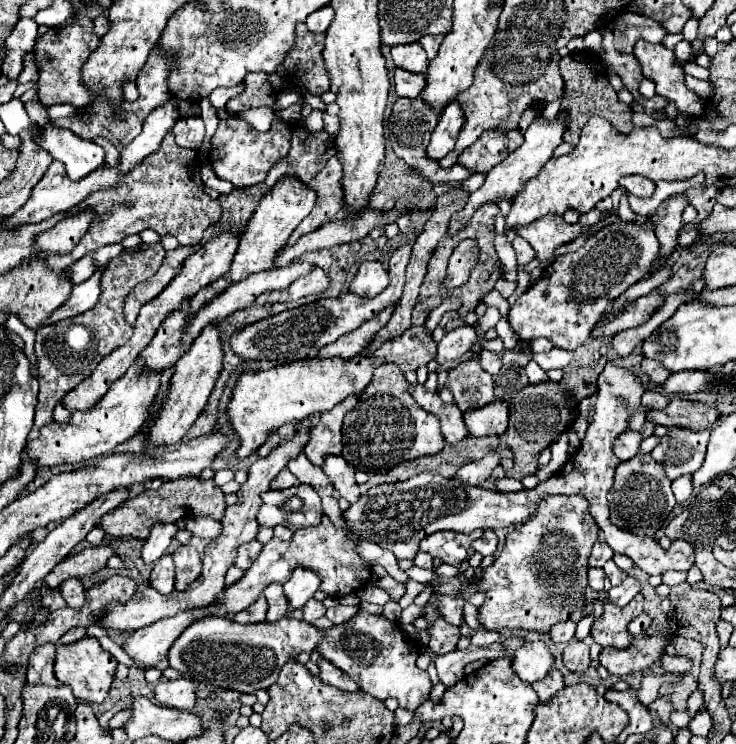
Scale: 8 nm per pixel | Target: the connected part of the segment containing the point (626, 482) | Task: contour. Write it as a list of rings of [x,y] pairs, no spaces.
[[[638,454],[636,458],[622,462],[616,468],[616,480],[612,490],[608,492],[610,500],[610,520],[632,534],[640,536],[654,536],[658,528],[662,528],[666,516],[672,512],[676,498],[670,490],[672,480],[666,476],[664,468],[656,460],[652,460],[650,454]]]

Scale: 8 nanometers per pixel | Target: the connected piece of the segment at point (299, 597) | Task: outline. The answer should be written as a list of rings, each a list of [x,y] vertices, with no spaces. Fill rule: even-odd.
[[[296,568],[290,580],[284,584],[284,592],[290,602],[290,610],[302,608],[314,592],[320,588],[320,578],[310,568]]]

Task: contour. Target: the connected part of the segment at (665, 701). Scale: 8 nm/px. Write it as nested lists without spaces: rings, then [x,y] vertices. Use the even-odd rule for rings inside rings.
[[[660,696],[656,702],[654,702],[654,712],[658,714],[658,718],[660,718],[660,722],[662,724],[670,724],[670,714],[674,712],[674,706],[672,706],[672,702],[668,696]]]

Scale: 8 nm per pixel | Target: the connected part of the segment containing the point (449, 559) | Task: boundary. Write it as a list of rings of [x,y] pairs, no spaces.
[[[476,530],[472,534],[436,532],[420,542],[420,550],[432,554],[434,558],[440,558],[442,562],[446,562],[450,566],[458,566],[460,562],[468,560],[474,554],[470,544],[480,536],[482,536],[480,530]]]

